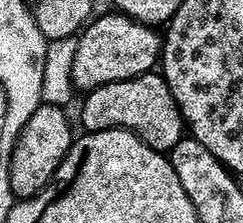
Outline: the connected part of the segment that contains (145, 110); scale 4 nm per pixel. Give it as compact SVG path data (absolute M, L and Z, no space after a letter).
M149 73L126 81L110 81L110 85L87 92L83 99L80 119L84 122L85 132L121 127L123 131L133 131L156 151L165 153L171 152L172 147L185 138L186 124L180 115L180 106L174 101L163 74Z

